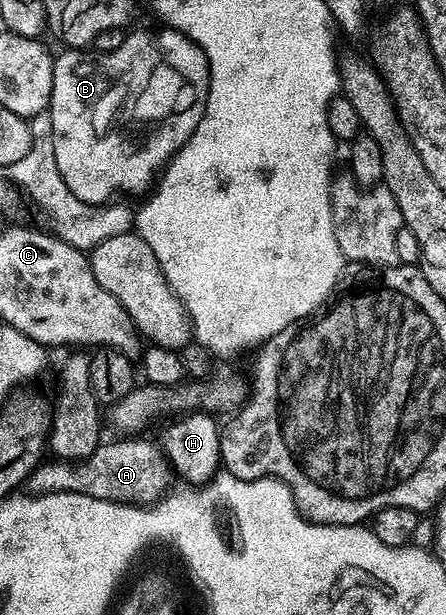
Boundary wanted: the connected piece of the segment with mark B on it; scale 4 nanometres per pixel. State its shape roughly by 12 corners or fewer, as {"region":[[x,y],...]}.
{"region":[[179,30],[54,58],[64,184],[149,191],[204,116],[210,69]]}

